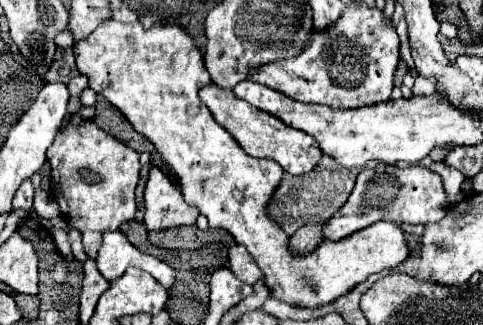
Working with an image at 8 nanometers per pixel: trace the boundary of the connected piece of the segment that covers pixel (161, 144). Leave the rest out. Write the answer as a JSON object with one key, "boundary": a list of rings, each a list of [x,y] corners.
{"boundary":[[[108,19],[102,21],[84,41],[76,43],[74,55],[76,55],[78,71],[90,79],[90,87],[102,93],[112,105],[116,105],[132,123],[132,127],[154,143],[156,151],[176,173],[184,199],[190,205],[198,207],[198,211],[208,217],[210,227],[226,229],[228,233],[234,235],[234,239],[240,245],[246,245],[248,253],[260,265],[264,273],[264,281],[272,289],[274,297],[302,307],[324,305],[348,293],[352,287],[366,281],[372,273],[392,269],[408,257],[410,251],[406,243],[406,233],[400,225],[390,221],[378,221],[376,225],[370,225],[368,229],[360,229],[336,243],[324,241],[308,257],[298,257],[288,251],[288,235],[274,221],[268,221],[266,215],[266,203],[272,191],[278,187],[284,171],[276,161],[254,159],[252,155],[248,155],[236,143],[236,139],[214,121],[210,109],[204,107],[204,103],[198,97],[198,91],[200,87],[210,85],[212,79],[206,71],[200,49],[196,47],[188,29],[182,27],[180,23],[168,23],[160,19],[146,29],[138,21],[112,23]]]}

